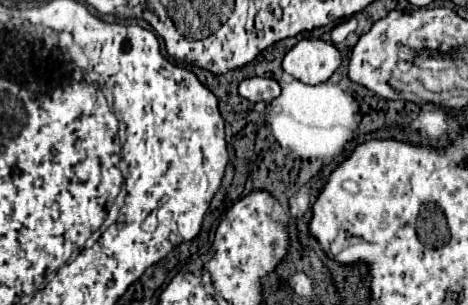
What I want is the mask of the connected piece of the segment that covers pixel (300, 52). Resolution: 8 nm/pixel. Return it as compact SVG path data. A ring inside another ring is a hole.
M302 39L298 41L282 61L282 67L286 73L290 73L294 79L318 85L330 79L330 75L340 65L340 53L336 45L326 43L322 39Z

